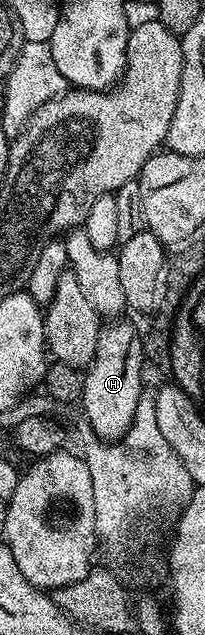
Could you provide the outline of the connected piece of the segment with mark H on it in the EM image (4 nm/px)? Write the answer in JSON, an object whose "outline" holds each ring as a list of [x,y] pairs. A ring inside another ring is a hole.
{"outline":[[[110,320],[103,325],[96,340],[96,356],[85,367],[82,379],[80,407],[86,413],[89,433],[105,443],[125,436],[134,420],[137,405],[144,395],[142,366],[144,367],[144,338],[130,322]]]}

